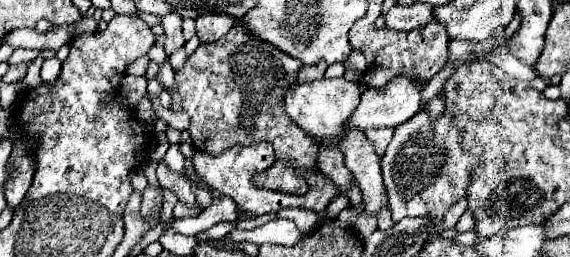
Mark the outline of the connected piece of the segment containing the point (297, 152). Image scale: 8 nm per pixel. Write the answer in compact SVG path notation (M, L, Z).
M237 23L225 37L221 37L217 43L213 43L213 45L209 45L209 47L199 47L189 59L187 59L187 63L185 63L185 67L181 69L181 71L177 71L175 73L175 79L177 79L177 91L181 93L181 97L183 97L183 109L189 113L189 117L191 117L191 125L189 125L189 133L191 133L191 141L193 141L193 145L199 149L199 151L203 151L203 153L209 153L209 155L219 155L219 153L223 153L223 147L235 147L235 145L255 145L257 141L269 141L269 143L273 143L273 149L275 149L275 165L273 167L269 167L266 171L257 174L254 177L255 185L258 187L267 187L267 189L277 189L277 191L285 191L285 193L295 193L295 195L303 195L303 193L307 193L307 181L305 181L305 177L299 173L299 169L317 169L317 143L307 135L307 133L301 133L301 129L289 119L289 115L285 113L285 93L287 93L287 89L291 87L291 85L295 85L297 83L297 73L299 73L299 67L301 67L303 63L299 63L297 59L293 59L293 57L289 57L287 53L281 53L281 49L277 49L275 45L269 45L267 41L259 41L259 37L253 37L253 33L249 33L247 29L245 29L245 25L241 25L241 23Z

